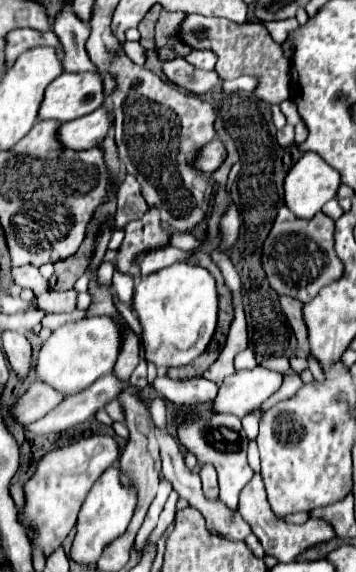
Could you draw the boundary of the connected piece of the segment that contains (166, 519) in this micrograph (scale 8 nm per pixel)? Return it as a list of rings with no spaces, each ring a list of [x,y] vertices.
[[[172,493],[170,499],[166,501],[164,511],[162,511],[162,515],[160,515],[160,521],[158,521],[158,527],[154,529],[154,533],[150,535],[148,541],[158,541],[160,535],[166,531],[166,527],[172,523],[172,519],[174,519],[174,501],[176,501],[176,493]]]

